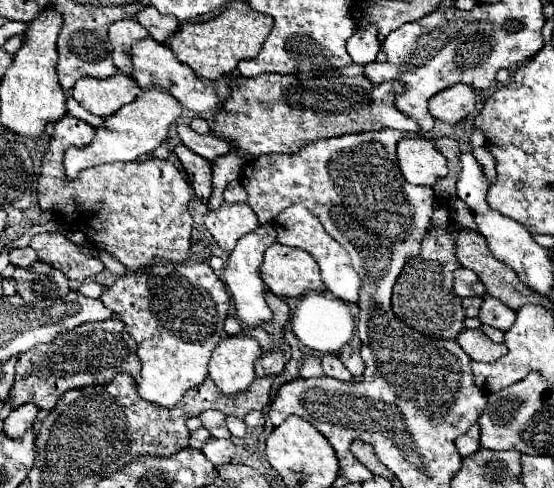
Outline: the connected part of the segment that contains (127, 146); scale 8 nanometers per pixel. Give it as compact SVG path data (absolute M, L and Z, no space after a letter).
M149 89L139 95L133 103L123 105L115 115L103 119L103 125L97 127L95 139L87 147L69 147L63 157L63 167L67 179L77 179L79 173L87 167L97 167L113 161L135 161L145 153L153 153L167 137L169 127L179 119L181 103L161 89Z

